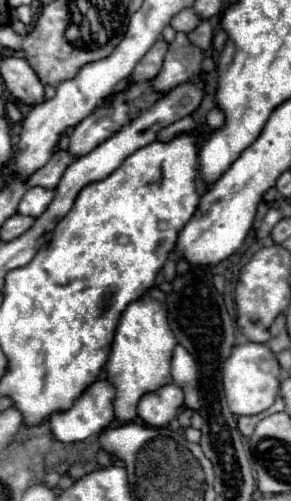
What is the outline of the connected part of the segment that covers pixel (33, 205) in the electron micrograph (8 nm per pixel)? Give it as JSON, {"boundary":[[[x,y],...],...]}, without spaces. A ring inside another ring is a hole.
{"boundary":[[[33,186],[21,198],[17,212],[25,214],[25,216],[39,218],[45,212],[45,208],[51,204],[53,196],[55,196],[55,190],[49,190],[49,188],[43,188],[43,186]]]}

